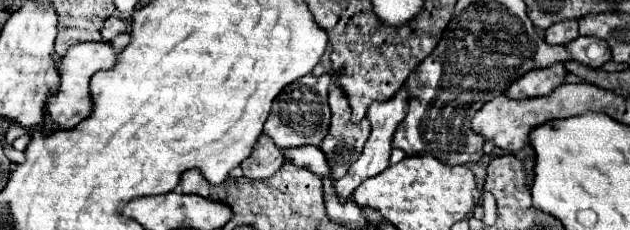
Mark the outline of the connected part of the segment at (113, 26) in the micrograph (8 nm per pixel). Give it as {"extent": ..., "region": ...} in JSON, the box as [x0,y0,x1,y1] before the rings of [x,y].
{"extent":[100,17,126,39],"region":[[[108,17],[108,19],[104,19],[104,23],[102,23],[102,29],[100,29],[100,35],[104,37],[104,39],[114,39],[118,33],[124,33],[126,31],[126,25],[124,25],[124,21],[122,19],[118,19],[118,17]]]}

